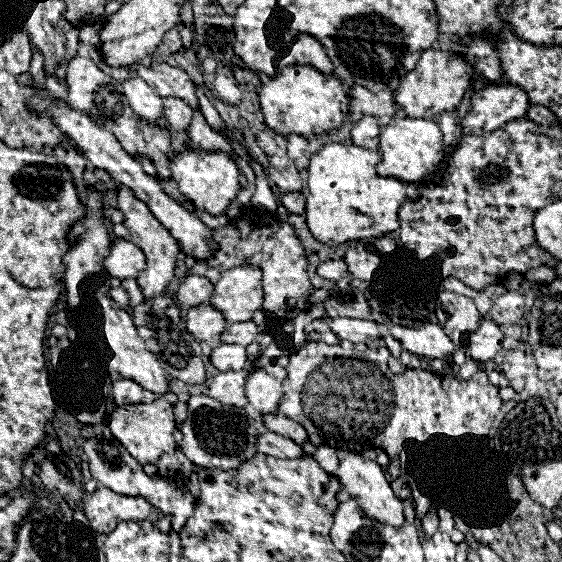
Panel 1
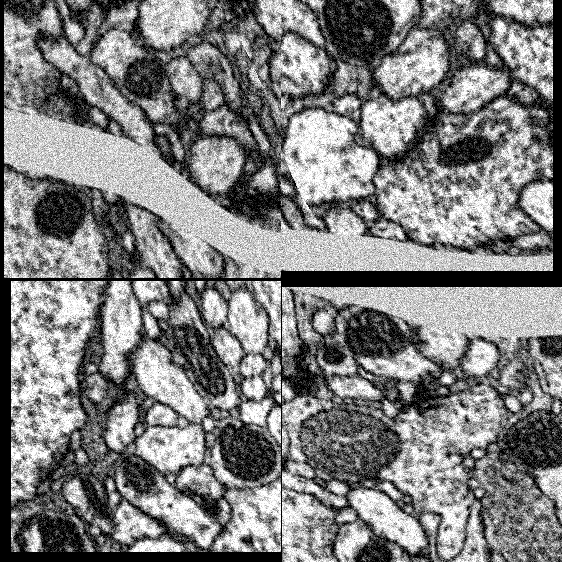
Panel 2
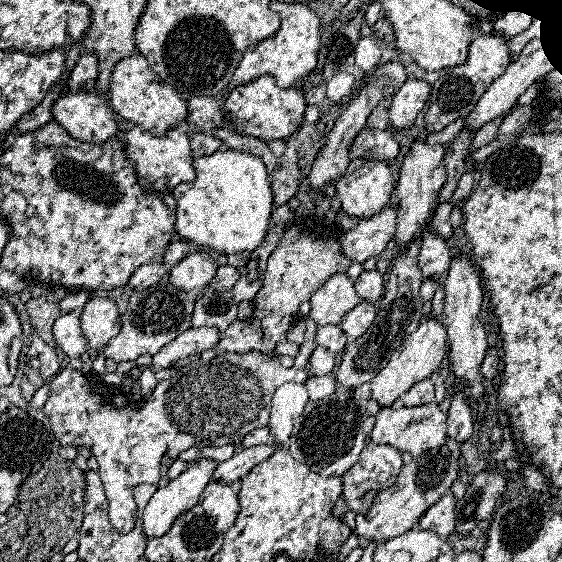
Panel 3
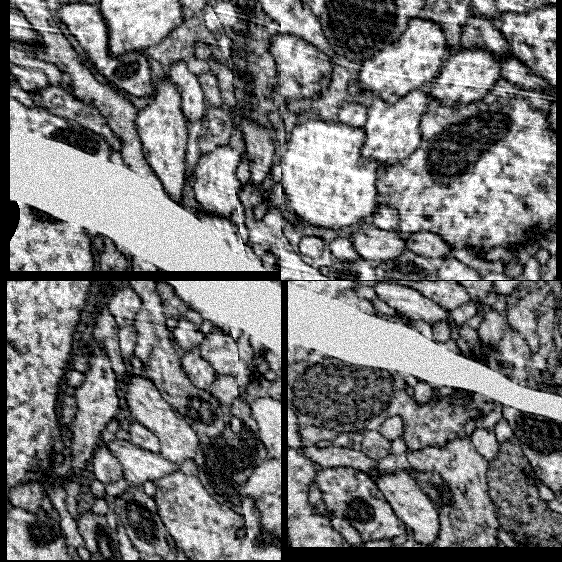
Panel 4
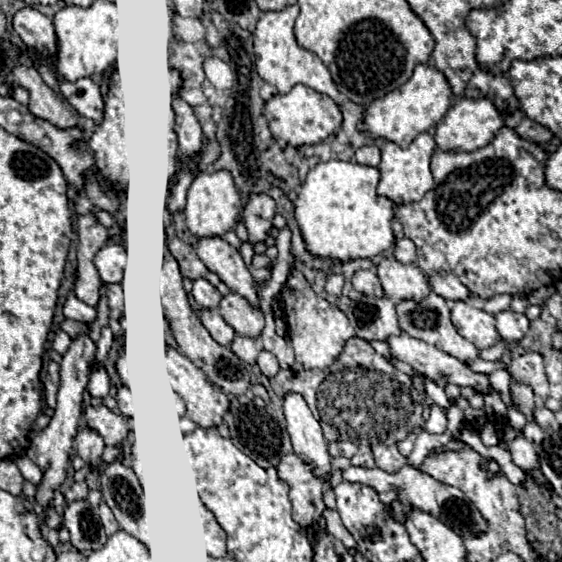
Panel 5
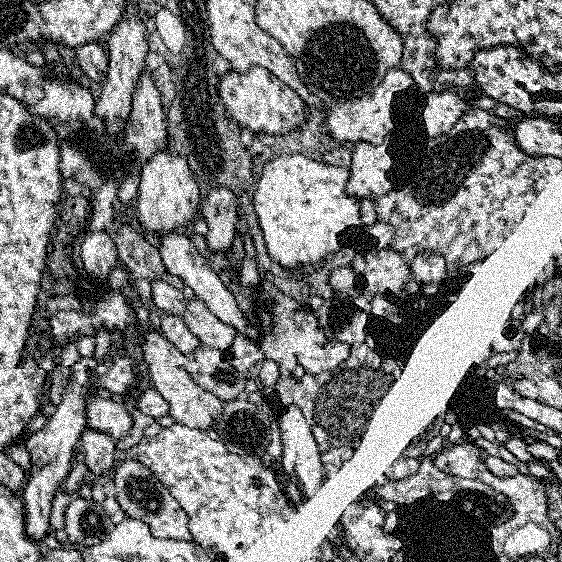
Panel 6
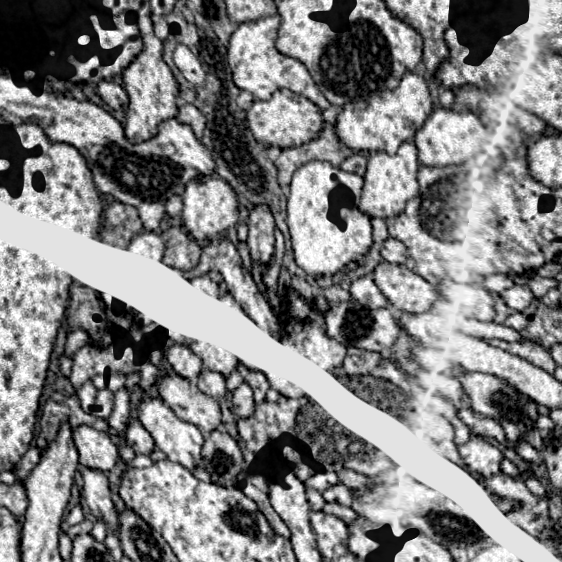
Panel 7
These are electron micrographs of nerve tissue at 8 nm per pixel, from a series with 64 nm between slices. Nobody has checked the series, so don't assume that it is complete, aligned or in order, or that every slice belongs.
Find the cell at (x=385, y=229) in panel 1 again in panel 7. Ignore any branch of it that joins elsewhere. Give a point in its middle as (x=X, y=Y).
(x=326, y=227)

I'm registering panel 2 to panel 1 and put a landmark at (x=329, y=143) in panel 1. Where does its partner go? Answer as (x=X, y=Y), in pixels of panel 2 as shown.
(x=314, y=104)

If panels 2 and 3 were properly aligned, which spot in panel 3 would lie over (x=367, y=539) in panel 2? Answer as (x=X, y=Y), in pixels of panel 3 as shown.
(x=204, y=506)

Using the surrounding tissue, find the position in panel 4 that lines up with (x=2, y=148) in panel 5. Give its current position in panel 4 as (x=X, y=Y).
(x=47, y=128)

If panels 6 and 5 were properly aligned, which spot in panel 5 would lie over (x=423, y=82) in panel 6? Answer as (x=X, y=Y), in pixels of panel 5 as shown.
(x=453, y=87)

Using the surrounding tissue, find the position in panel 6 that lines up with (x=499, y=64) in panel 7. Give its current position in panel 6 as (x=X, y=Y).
(x=466, y=49)

